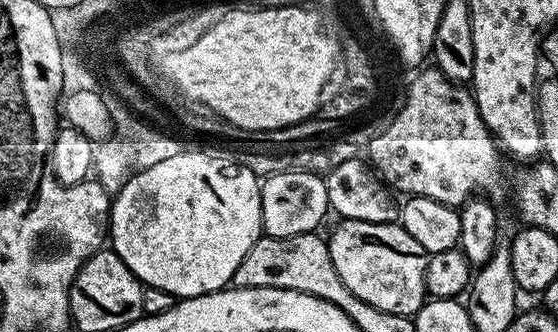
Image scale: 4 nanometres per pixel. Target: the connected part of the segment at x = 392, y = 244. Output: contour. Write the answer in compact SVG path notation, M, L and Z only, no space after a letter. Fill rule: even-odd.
M342 220L332 235L329 235L331 260L345 285L361 301L373 305L377 310L394 315L414 316L415 312L423 306L427 295L425 285L425 265L427 264L427 252L409 237L409 233L398 222L394 223L370 223L369 221Z

